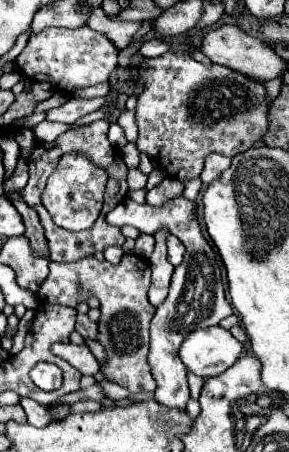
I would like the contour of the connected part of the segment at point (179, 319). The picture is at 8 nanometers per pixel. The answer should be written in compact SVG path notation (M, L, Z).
M177 195L175 199L169 199L159 207L147 203L139 205L133 199L125 199L107 215L107 223L117 227L131 225L137 227L141 233L153 233L155 227L167 227L185 245L185 257L181 265L175 267L173 271L169 295L157 307L157 313L151 321L151 349L147 355L153 379L157 383L155 399L167 407L185 409L189 401L189 387L187 387L187 369L179 359L179 345L193 329L219 325L221 319L233 313L231 305L225 299L225 289L221 283L221 267L215 259L209 241L203 237L199 221L195 217L195 203L185 199L183 195Z

